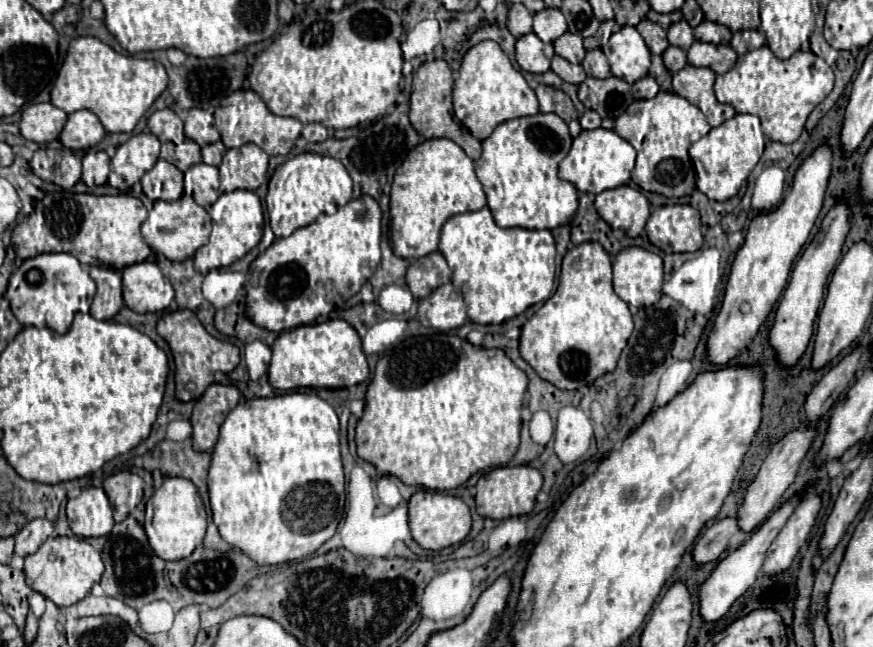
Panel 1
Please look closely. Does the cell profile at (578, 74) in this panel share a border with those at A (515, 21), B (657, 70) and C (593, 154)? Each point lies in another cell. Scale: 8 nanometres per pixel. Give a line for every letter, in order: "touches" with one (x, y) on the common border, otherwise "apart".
A: apart
B: apart
C: apart

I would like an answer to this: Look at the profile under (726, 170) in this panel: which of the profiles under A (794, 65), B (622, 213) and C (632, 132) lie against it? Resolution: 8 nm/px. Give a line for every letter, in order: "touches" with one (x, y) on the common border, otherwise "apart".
A: touches (759, 125)
B: apart
C: touches (691, 159)

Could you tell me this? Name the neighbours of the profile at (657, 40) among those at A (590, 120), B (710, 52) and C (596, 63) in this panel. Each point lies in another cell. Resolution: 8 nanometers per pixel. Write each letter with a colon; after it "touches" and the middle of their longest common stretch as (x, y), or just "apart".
A: apart
B: apart
C: apart

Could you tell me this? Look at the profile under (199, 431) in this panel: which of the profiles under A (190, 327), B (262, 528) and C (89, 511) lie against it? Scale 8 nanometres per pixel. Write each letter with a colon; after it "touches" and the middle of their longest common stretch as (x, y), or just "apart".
A: touches (205, 390)
B: touches (223, 422)
C: apart

